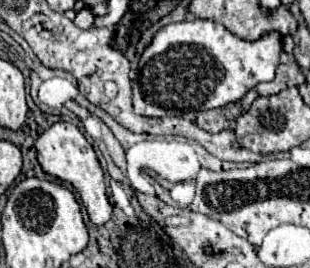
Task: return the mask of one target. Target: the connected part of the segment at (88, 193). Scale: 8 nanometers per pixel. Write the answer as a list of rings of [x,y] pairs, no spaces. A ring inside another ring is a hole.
[[[56,122],[52,124],[38,140],[36,140],[36,152],[38,152],[38,162],[44,168],[46,174],[52,174],[60,180],[70,182],[78,192],[80,198],[88,210],[90,222],[94,224],[106,224],[112,216],[112,204],[106,196],[106,184],[104,184],[104,172],[100,168],[100,162],[94,154],[94,148],[90,142],[84,138],[80,128],[72,122]]]

